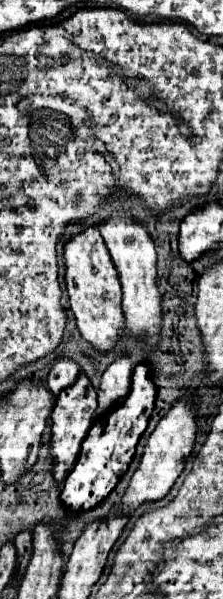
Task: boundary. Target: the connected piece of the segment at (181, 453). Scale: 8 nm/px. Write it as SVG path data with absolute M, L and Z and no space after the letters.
M182 398L158 422L156 430L148 438L148 444L144 448L140 466L134 472L134 476L130 480L130 486L128 486L128 490L126 490L124 498L122 498L122 514L124 516L132 514L144 502L162 500L170 492L170 488L174 486L174 482L178 480L178 476L182 474L184 464L186 464L186 458L190 456L192 446L194 446L194 438L196 438L196 418L194 418L194 410L196 410L194 400L192 398Z

